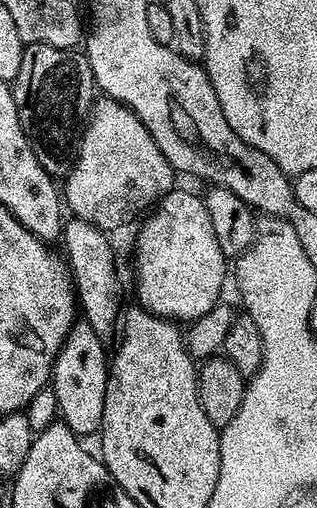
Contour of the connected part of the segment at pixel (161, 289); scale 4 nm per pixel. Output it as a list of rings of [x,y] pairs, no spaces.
[[[167,192],[151,209],[148,218],[136,236],[136,296],[140,299],[137,300],[139,307],[173,322],[191,322],[202,318],[202,314],[221,303],[220,291],[224,288],[226,264],[222,246],[218,246],[214,225],[210,222],[210,214],[206,214],[203,199],[192,192]]]

